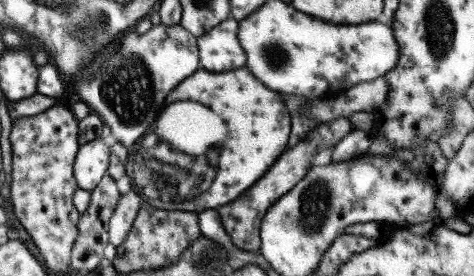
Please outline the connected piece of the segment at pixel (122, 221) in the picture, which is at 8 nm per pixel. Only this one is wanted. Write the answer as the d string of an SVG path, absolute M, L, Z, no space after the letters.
M132 190L119 196L108 220L107 234L110 245L116 247L124 241L141 202L140 197Z

